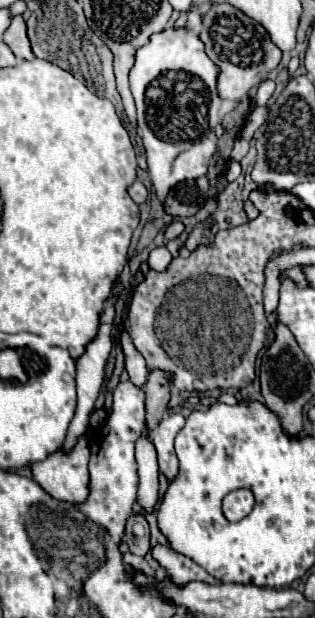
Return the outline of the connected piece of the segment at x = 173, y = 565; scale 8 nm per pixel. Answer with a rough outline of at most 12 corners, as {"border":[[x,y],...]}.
{"border":[[169,544],[153,546],[153,558],[175,584],[217,582],[191,558]]}

